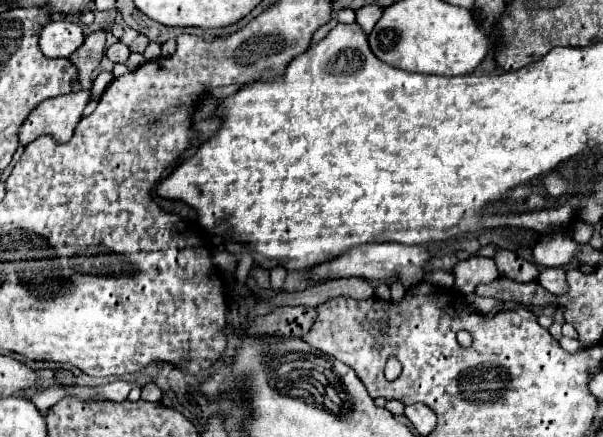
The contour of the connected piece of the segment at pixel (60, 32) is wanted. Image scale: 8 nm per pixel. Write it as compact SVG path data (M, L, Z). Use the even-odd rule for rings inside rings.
M51 20L41 32L41 52L47 58L69 58L81 44L85 36L79 24L69 20Z

